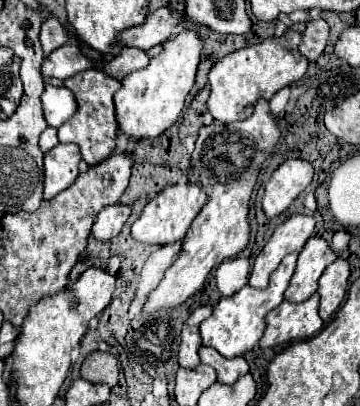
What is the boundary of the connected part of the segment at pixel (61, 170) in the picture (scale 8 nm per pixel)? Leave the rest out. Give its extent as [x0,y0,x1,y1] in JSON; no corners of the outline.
[43,143,81,199]

